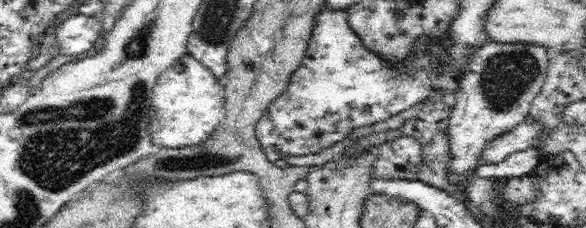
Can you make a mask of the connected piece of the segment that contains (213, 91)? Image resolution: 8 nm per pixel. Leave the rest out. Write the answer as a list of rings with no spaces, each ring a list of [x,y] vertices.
[[[186,54],[174,61],[156,81],[148,118],[148,133],[157,148],[198,146],[225,118],[225,83],[202,61]]]

